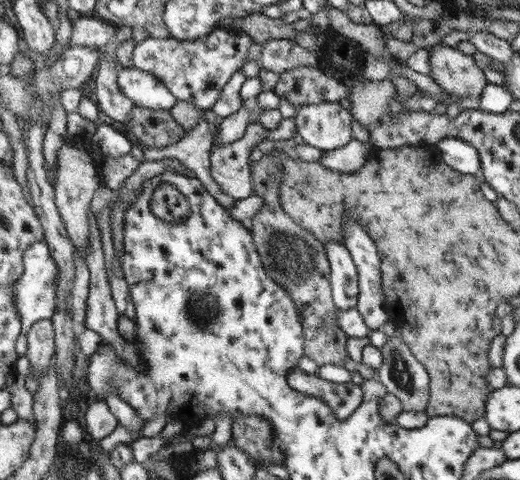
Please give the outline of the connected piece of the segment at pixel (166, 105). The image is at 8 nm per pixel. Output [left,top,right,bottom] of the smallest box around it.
[116,67,177,111]

